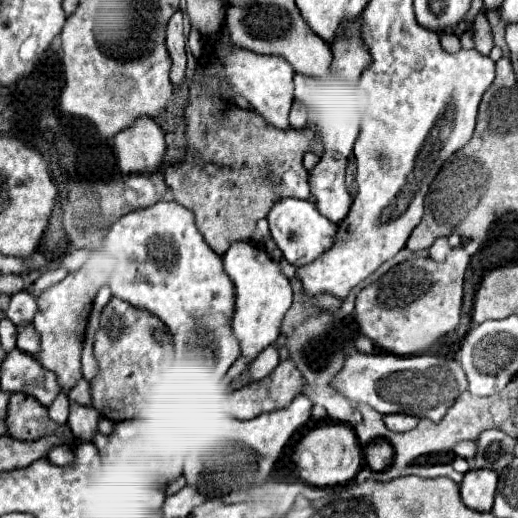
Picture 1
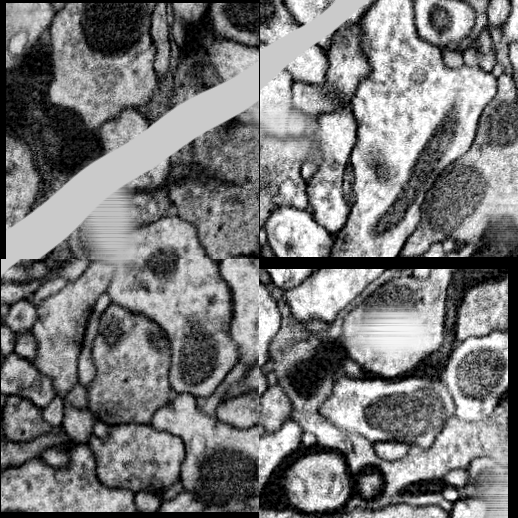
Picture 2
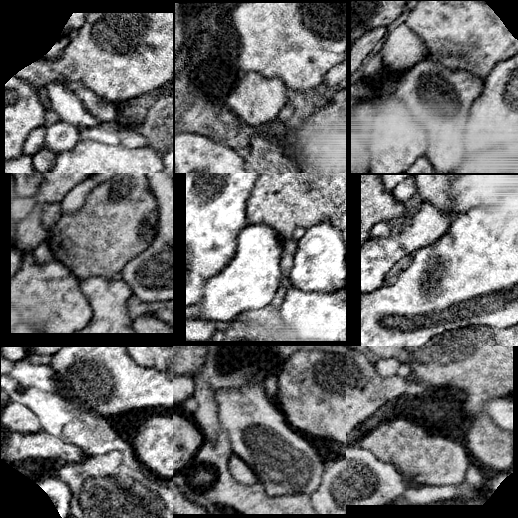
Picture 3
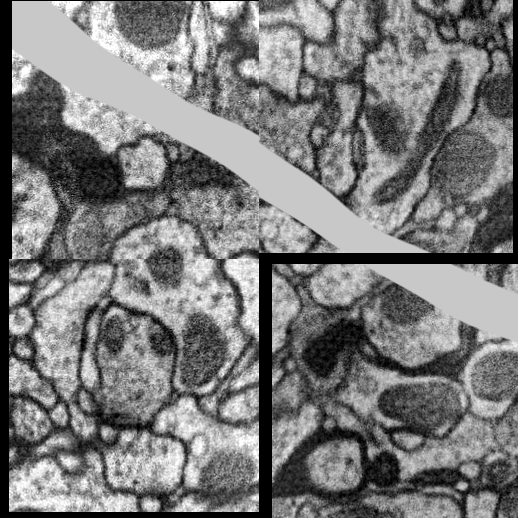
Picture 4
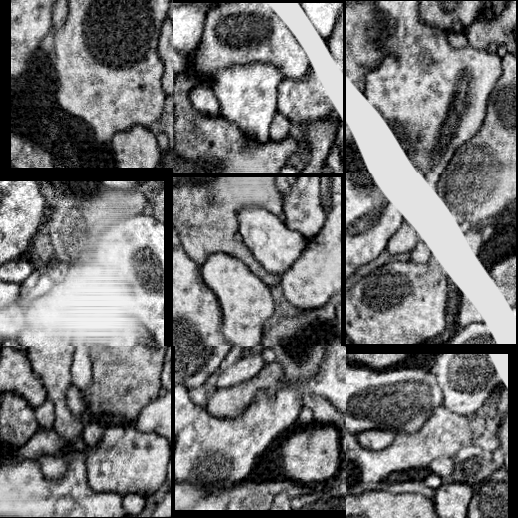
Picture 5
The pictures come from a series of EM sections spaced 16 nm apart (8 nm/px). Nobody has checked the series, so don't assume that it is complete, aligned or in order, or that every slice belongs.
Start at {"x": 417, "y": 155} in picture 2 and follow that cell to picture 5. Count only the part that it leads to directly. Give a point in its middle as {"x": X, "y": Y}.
{"x": 423, "y": 101}

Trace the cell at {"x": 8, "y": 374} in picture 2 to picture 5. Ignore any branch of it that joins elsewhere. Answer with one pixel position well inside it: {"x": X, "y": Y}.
{"x": 13, "y": 374}

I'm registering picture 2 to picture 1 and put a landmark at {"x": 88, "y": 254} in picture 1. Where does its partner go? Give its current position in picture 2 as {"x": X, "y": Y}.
{"x": 88, "y": 262}

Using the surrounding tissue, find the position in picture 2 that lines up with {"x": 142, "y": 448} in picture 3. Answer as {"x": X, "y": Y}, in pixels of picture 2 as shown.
{"x": 302, "y": 501}

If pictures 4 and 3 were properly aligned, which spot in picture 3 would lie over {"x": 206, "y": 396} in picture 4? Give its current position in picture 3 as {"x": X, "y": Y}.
{"x": 138, "y": 299}

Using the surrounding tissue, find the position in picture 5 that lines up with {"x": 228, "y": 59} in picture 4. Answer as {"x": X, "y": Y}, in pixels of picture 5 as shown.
{"x": 184, "y": 88}

